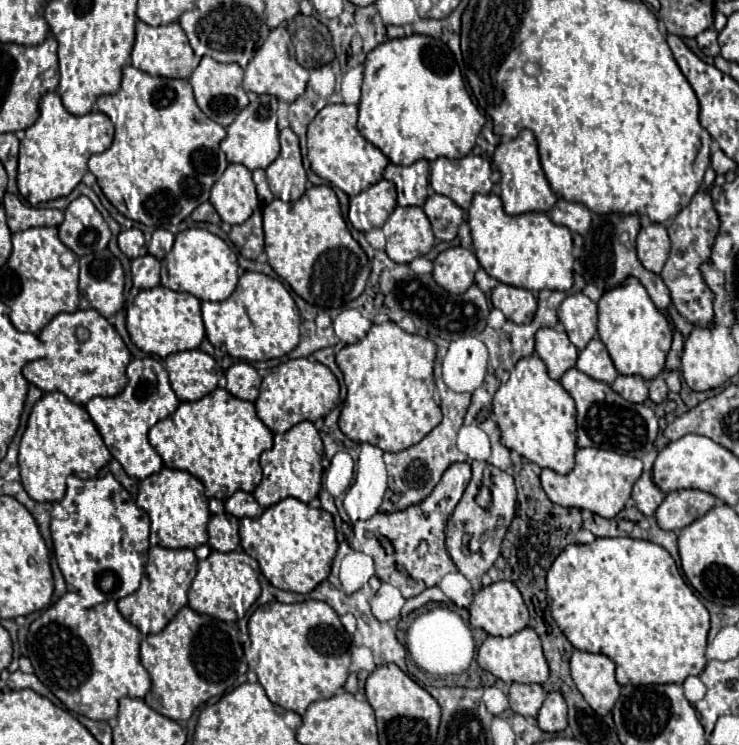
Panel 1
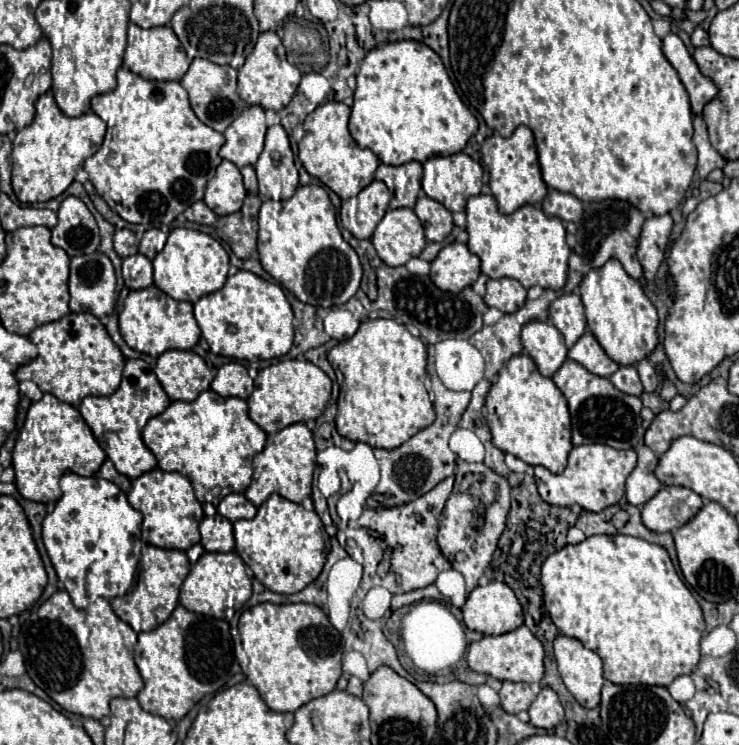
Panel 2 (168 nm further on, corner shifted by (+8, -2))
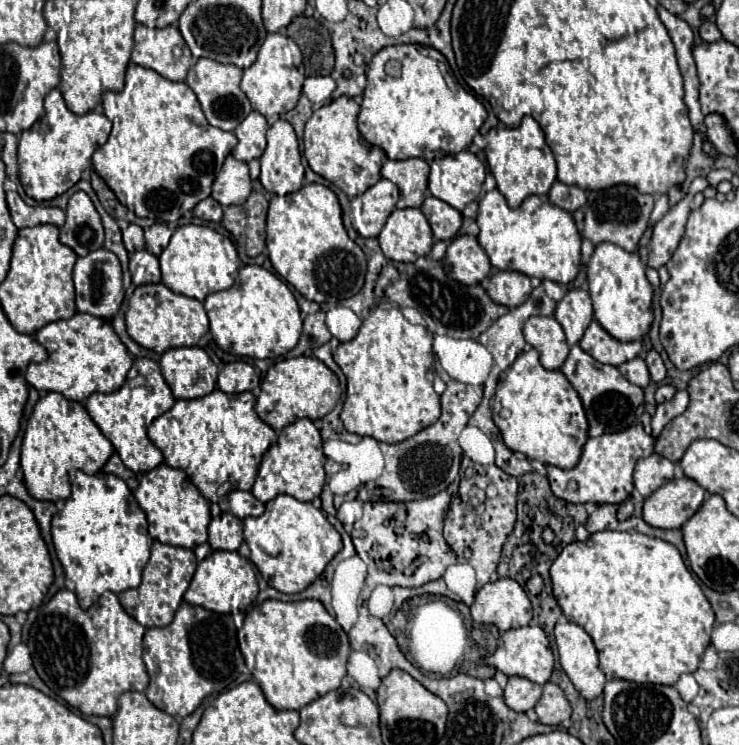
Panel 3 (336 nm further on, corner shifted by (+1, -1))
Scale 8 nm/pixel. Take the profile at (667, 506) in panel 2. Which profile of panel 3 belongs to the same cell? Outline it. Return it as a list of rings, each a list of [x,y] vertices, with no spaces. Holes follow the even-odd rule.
[[[689,477],[671,479],[643,503],[643,519],[651,527],[677,529],[705,501],[705,489]]]

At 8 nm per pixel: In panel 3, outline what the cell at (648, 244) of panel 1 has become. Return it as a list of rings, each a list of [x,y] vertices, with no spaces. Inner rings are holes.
[[[695,178],[685,197],[675,207],[671,207],[669,213],[661,221],[655,223],[651,245],[649,245],[649,261],[647,261],[649,267],[659,269],[661,265],[665,265],[671,259],[671,255],[675,253],[675,249],[685,233],[685,223],[691,213],[694,196],[698,192],[703,192],[708,186],[708,181],[705,178]]]

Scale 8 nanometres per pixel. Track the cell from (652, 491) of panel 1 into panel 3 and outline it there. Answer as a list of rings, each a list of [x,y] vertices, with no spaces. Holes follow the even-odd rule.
[[[659,453],[639,459],[639,463],[635,465],[635,473],[633,473],[635,489],[643,497],[649,497],[663,483],[667,483],[671,477],[673,477],[673,463]]]

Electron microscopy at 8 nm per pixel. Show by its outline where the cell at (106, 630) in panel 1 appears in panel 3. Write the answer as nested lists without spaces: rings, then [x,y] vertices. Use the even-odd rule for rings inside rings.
[[[61,589],[45,605],[41,605],[37,621],[33,623],[27,639],[27,647],[31,649],[35,671],[53,693],[57,693],[71,707],[79,709],[85,715],[111,717],[117,711],[119,695],[123,695],[125,691],[145,691],[149,685],[149,675],[141,659],[143,633],[145,633],[145,627],[125,613],[115,593],[111,591],[103,593],[101,599],[85,611],[79,607],[73,591]]]

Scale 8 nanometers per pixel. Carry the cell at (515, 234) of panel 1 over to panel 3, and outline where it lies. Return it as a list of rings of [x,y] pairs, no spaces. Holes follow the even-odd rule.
[[[493,189],[479,199],[479,245],[485,249],[491,265],[501,271],[519,271],[537,279],[571,283],[581,265],[581,233],[573,215],[543,197],[529,195],[517,209],[511,209],[505,197]]]

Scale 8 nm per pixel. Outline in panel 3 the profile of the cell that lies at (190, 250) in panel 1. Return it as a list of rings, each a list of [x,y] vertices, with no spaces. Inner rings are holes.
[[[183,225],[179,227],[169,245],[159,255],[163,283],[181,295],[205,301],[207,295],[229,289],[237,277],[239,257],[233,241],[207,225]]]

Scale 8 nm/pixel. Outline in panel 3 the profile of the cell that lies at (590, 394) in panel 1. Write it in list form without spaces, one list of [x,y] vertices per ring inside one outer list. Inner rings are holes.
[[[573,345],[569,357],[561,365],[561,371],[569,379],[569,383],[575,387],[575,391],[579,393],[579,397],[583,401],[591,437],[599,437],[599,435],[611,433],[611,431],[623,431],[623,427],[631,425],[637,419],[635,409],[643,403],[643,389],[629,383],[619,373],[617,367],[599,363],[589,353],[585,353],[579,345]]]

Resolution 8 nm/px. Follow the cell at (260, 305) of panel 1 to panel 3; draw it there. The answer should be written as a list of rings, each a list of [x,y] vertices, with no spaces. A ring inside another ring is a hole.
[[[245,265],[239,269],[233,287],[211,293],[203,305],[209,317],[209,331],[213,341],[231,355],[273,359],[289,353],[301,337],[299,305],[291,289],[285,281],[259,265]]]

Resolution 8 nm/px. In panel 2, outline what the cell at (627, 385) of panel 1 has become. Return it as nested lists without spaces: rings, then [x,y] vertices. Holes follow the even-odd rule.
[[[636,366],[618,368],[618,372],[614,372],[610,376],[610,382],[614,384],[614,388],[618,388],[624,394],[632,394],[632,396],[642,394],[642,384],[640,384],[638,372],[636,372]]]

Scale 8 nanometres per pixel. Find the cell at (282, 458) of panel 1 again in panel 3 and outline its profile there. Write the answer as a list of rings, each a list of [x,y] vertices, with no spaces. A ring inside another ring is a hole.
[[[299,419],[287,425],[285,429],[281,429],[277,443],[269,447],[269,451],[265,453],[259,465],[259,473],[251,493],[263,503],[275,499],[281,493],[287,493],[297,501],[313,501],[315,497],[319,497],[325,485],[323,463],[327,459],[321,445],[323,441],[319,435],[319,429],[313,425],[311,419]]]

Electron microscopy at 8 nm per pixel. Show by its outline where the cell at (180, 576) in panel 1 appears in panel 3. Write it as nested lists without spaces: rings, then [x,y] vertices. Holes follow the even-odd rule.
[[[159,541],[151,547],[151,559],[143,569],[143,581],[137,589],[127,589],[119,593],[119,601],[123,609],[135,617],[143,627],[167,627],[173,621],[177,607],[183,601],[183,593],[187,591],[191,577],[197,569],[197,559],[191,549],[163,545]]]

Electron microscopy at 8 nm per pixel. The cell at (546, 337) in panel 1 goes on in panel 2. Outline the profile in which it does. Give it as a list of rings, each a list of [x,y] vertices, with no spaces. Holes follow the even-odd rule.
[[[528,322],[522,328],[522,344],[538,366],[542,376],[554,376],[554,372],[564,364],[568,348],[564,336],[550,322]]]

